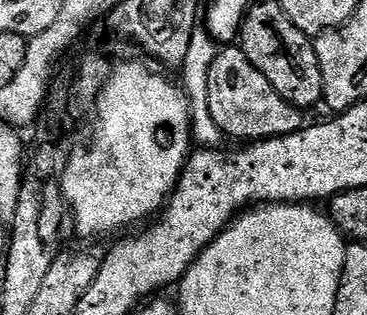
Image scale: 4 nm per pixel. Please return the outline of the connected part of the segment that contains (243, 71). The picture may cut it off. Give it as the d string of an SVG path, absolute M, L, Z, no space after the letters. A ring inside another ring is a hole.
M241 47L223 48L212 63L212 71L208 71L208 111L212 111L212 119L219 131L227 138L235 137L238 143L283 137L304 125L303 110L288 104L279 95L276 87L252 67Z

